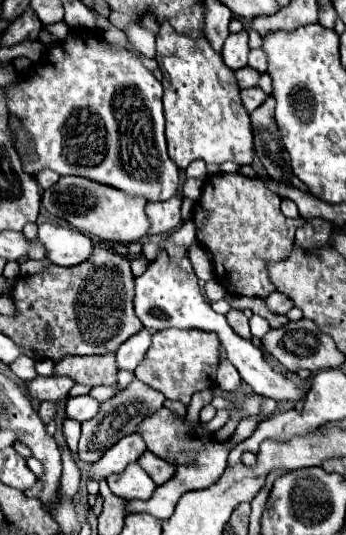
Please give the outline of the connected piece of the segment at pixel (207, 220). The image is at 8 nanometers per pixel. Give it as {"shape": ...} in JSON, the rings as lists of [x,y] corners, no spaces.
{"shape":[[[220,173],[220,175],[206,177],[202,195],[194,205],[196,237],[212,253],[216,281],[220,285],[224,285],[228,293],[248,295],[248,297],[268,297],[274,291],[274,285],[268,281],[266,261],[280,261],[282,257],[290,255],[290,249],[294,247],[294,231],[300,225],[300,219],[288,219],[282,215],[280,201],[282,201],[282,197],[276,195],[260,177],[250,179],[240,173],[232,173],[232,175]]]}

